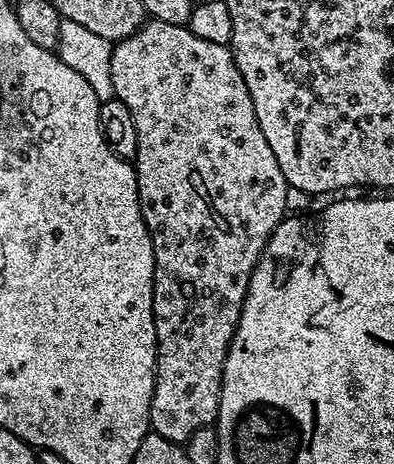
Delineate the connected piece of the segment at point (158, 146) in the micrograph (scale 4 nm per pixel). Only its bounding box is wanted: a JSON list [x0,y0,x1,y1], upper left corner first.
[111,19,291,445]

